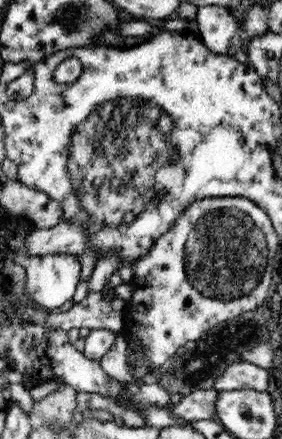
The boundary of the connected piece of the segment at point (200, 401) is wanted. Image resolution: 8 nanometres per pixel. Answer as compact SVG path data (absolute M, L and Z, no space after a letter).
M214 388L194 390L194 392L190 392L190 394L183 396L177 404L171 404L171 414L173 414L174 418L189 420L189 422L194 422L194 420L216 420L215 404L218 395L219 391Z

